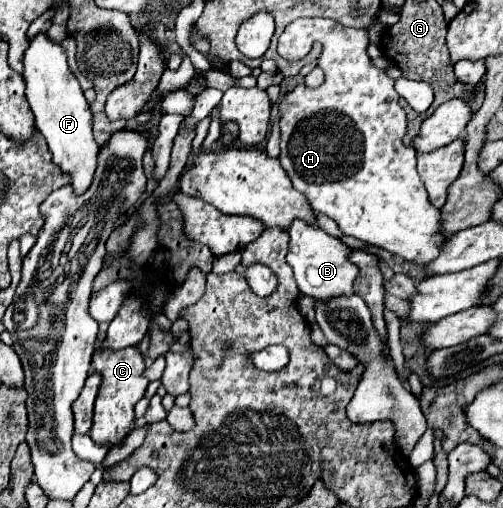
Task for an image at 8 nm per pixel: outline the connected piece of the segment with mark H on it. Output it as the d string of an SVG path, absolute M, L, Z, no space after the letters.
M299 18L281 33L277 53L287 61L303 59L315 41L323 43L319 67L325 73L325 83L317 89L297 85L279 103L281 109L281 167L287 171L293 187L305 195L309 205L331 217L343 235L351 235L359 241L383 247L393 255L399 255L417 265L429 263L439 255L443 237L439 233L441 215L429 199L427 191L417 175L417 152L404 145L403 135L407 131L407 115L399 107L399 95L393 89L393 79L385 71L371 67L367 55L367 31L343 27L329 18Z

